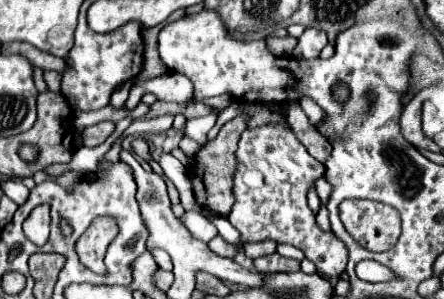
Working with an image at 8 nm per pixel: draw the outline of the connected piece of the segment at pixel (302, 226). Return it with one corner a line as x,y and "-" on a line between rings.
280,125
246,129
242,133
238,149
236,149
236,161
238,161
238,165
236,165
234,187
232,187
236,201
228,215
228,221
232,223
232,227
236,227
240,231
242,243
256,243
260,239
278,237
278,239
274,239
276,243
288,243
288,245
298,247
306,255
306,259
310,259
318,267
318,273
324,273
326,277
340,275
348,263
348,249
344,247
344,243
340,243
340,239
336,239
336,235
332,231
326,233
318,227
316,213
306,203
306,193
308,193
310,185
314,185
314,181
318,177
322,177
322,173
324,173
322,163
318,163
314,157
310,157
306,153
304,145
296,139
296,135
290,129
280,127

